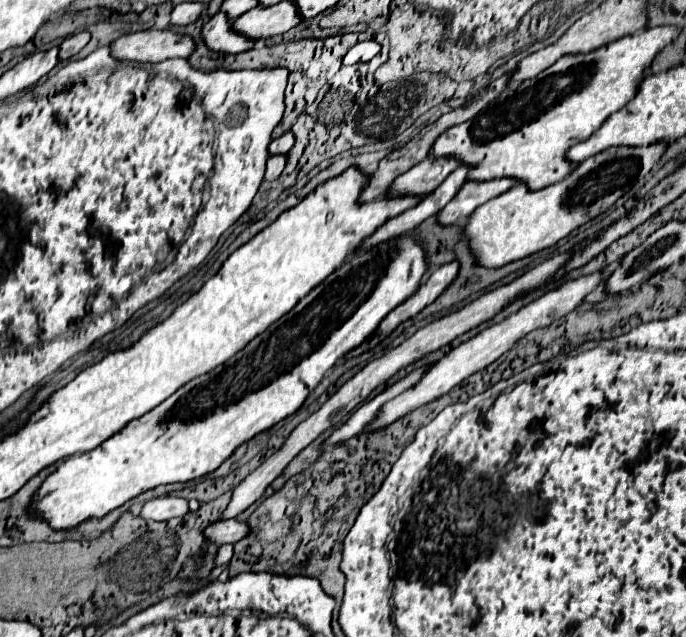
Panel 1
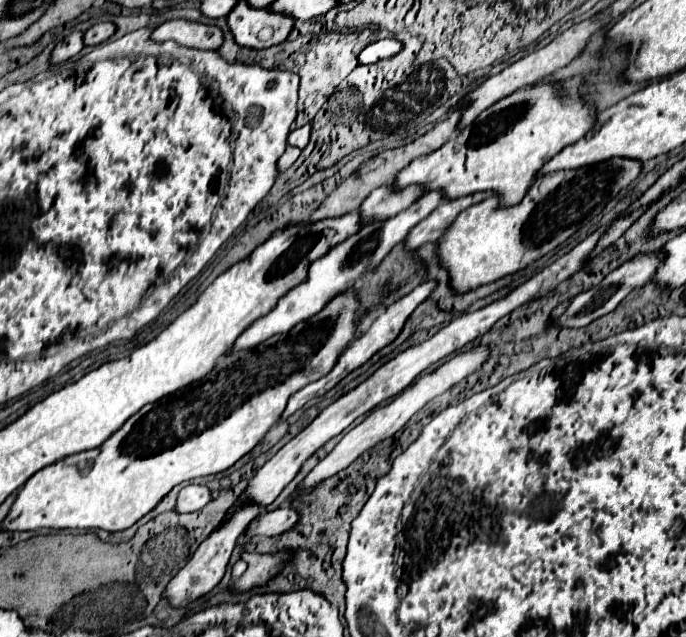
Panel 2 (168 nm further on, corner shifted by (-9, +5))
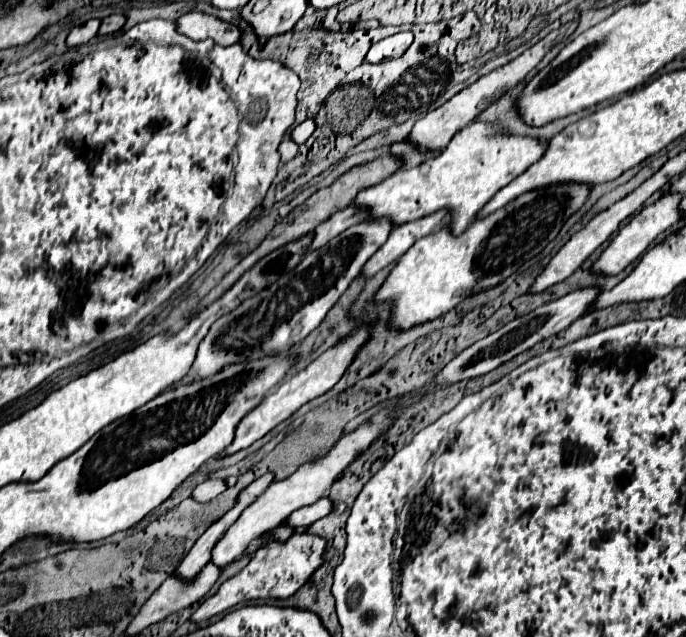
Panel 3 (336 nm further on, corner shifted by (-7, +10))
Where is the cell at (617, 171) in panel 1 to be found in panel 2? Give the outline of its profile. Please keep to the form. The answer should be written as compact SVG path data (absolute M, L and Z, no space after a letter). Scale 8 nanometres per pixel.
M609 159L575 171L543 175L535 179L525 199L513 207L497 209L497 199L489 197L465 209L437 241L439 265L447 271L451 289L463 295L535 263L569 239L585 221L599 215L605 203L639 175L639 169L639 161Z

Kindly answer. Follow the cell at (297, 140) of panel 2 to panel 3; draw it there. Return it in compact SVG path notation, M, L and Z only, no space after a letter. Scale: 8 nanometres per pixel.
M305 120L305 122L301 122L299 126L293 128L291 138L293 138L297 144L303 144L303 142L313 134L313 130L315 130L315 122L313 122L313 120Z

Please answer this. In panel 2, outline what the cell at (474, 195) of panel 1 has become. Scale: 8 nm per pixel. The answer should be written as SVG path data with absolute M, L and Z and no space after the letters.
M475 193L475 195L467 195L467 197L461 197L461 199L455 199L453 203L449 201L441 201L437 205L437 209L425 217L421 223L417 223L409 233L407 233L407 239L403 239L403 247L405 249L417 249L425 243L435 243L443 233L445 229L449 227L449 223L453 223L453 219L465 211L467 207L475 205L475 203L481 203L483 199L491 197L491 193Z

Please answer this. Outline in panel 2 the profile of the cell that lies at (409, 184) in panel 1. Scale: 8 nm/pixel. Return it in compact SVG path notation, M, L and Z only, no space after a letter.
M385 185L381 189L375 189L359 207L359 215L363 217L361 221L383 221L387 217L397 215L399 211L407 209L411 203L415 203L423 191L417 185L411 185L403 191L393 191L391 185Z

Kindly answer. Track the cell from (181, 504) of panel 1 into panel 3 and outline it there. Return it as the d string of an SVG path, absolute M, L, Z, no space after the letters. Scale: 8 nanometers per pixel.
M205 480L205 482L201 482L201 484L193 490L191 498L197 500L197 502L209 502L209 500L213 500L215 496L219 496L225 488L227 488L227 486L225 486L225 480Z

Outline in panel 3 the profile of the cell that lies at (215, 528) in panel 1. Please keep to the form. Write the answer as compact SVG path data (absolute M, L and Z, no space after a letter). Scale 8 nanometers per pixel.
M321 498L319 502L311 504L311 506L307 506L307 508L299 508L299 510L295 510L295 512L291 512L291 514L285 518L285 524L291 526L291 528L309 526L309 524L313 524L315 520L327 516L331 510L333 510L331 500L329 500L329 498Z

